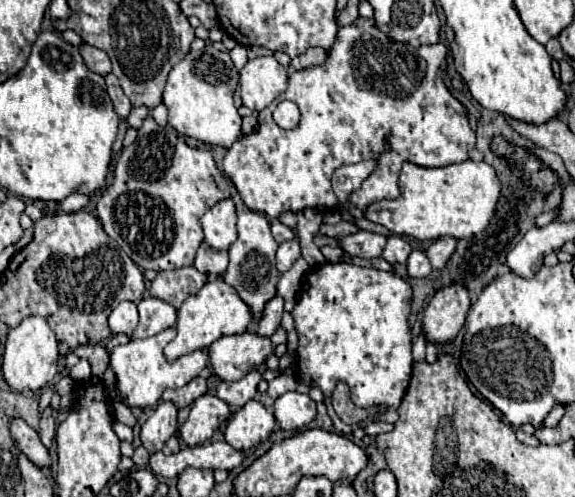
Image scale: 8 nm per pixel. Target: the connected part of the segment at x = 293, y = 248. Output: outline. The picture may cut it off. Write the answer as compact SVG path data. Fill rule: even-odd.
M297 239L281 243L279 249L277 249L277 269L281 273L285 273L299 257L301 257L301 251L299 251L299 241Z

